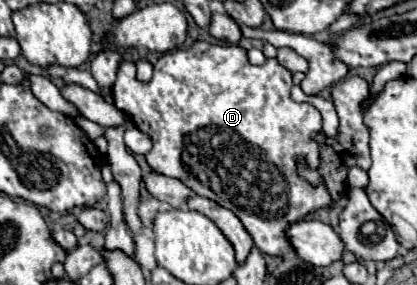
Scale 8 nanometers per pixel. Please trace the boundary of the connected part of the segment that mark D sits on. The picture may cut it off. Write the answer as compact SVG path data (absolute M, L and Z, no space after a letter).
M196 41L192 47L188 49L176 49L176 51L170 51L170 53L164 53L156 65L154 65L154 77L150 79L150 83L142 83L136 79L136 73L134 73L134 65L132 61L124 61L118 69L118 79L114 83L114 101L116 101L116 107L120 111L124 111L140 131L144 131L146 135L150 135L154 147L148 151L146 155L146 161L148 165L162 173L162 175L168 175L168 177L176 177L180 179L186 187L190 187L196 195L200 197L208 197L212 201L216 201L218 205L230 209L232 213L236 213L236 217L242 221L244 229L250 233L254 245L258 249L262 249L262 253L268 253L268 255L278 255L278 257L284 257L290 249L290 243L286 241L286 229L296 223L298 219L302 219L304 215L308 215L310 211L314 209L322 209L322 207L330 207L330 195L328 195L328 189L322 185L310 185L308 181L302 181L296 173L294 173L294 157L298 155L304 155L304 159L308 161L310 167L318 165L318 155L320 155L320 149L314 141L314 135L322 131L322 115L320 111L310 105L310 103L294 103L290 99L290 87L292 87L292 73L282 67L276 59L268 59L264 65L252 65L248 61L248 55L246 55L246 49L244 47L238 47L238 45L216 45L216 43L206 43L206 41Z

